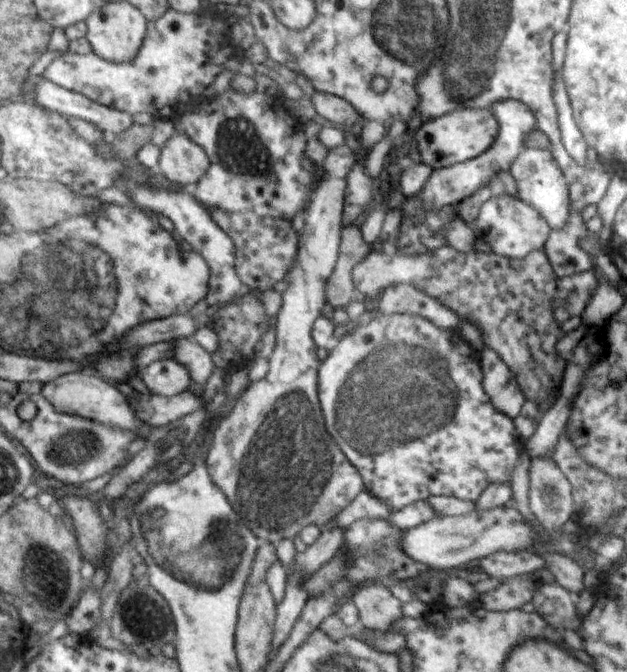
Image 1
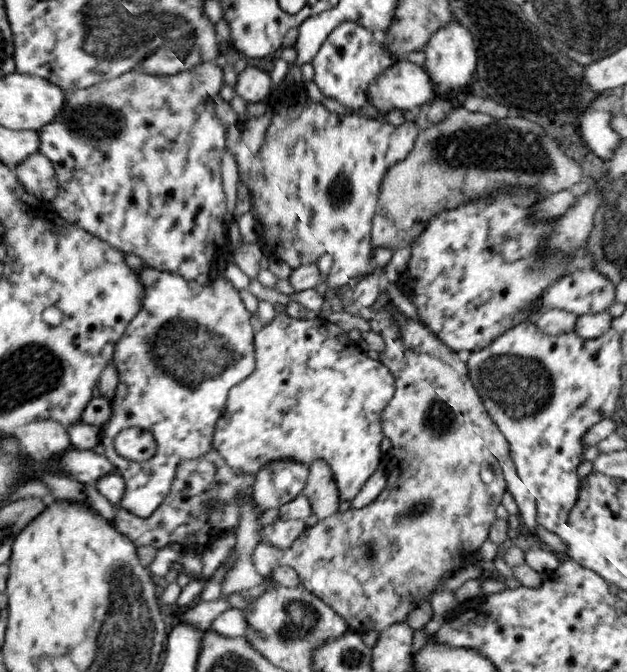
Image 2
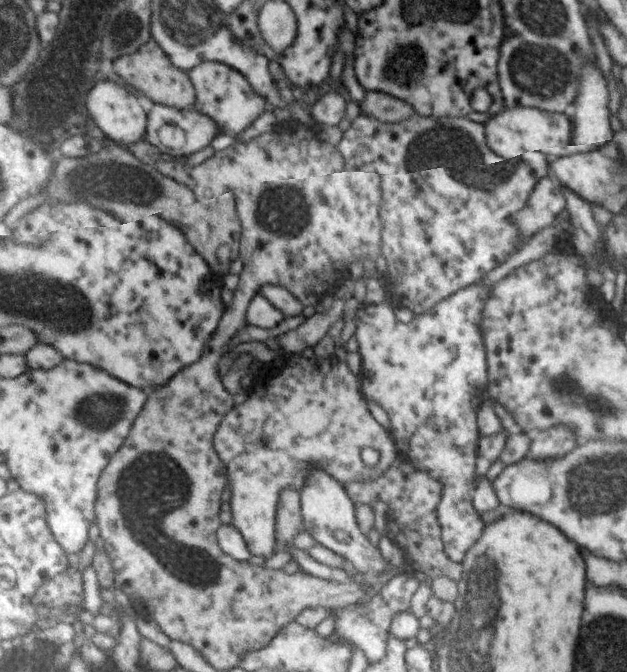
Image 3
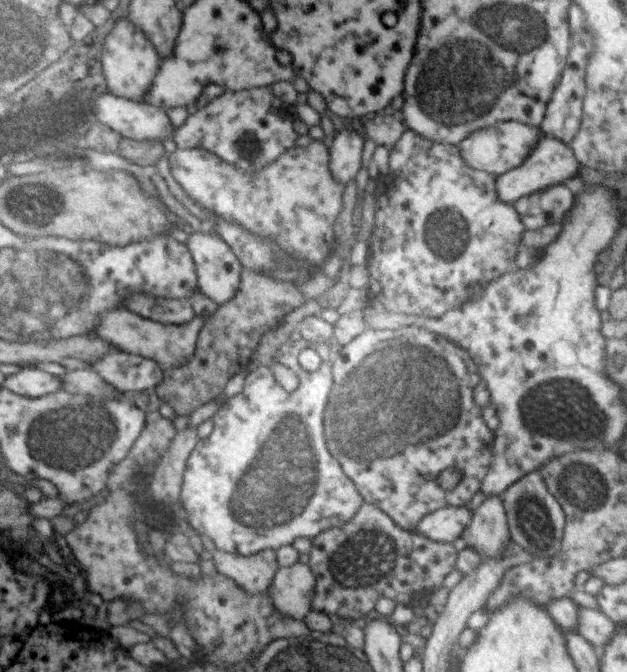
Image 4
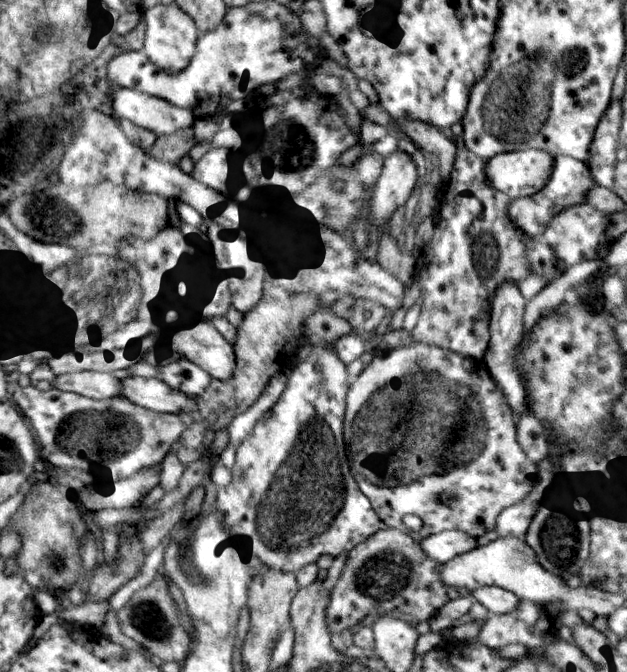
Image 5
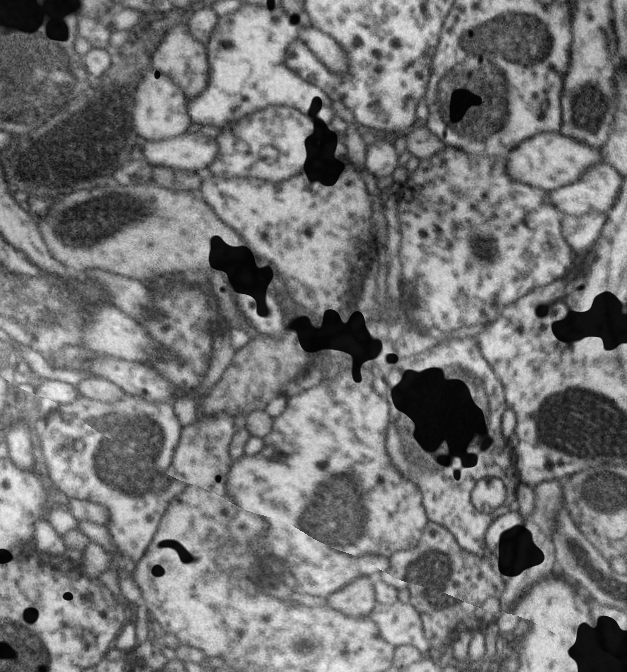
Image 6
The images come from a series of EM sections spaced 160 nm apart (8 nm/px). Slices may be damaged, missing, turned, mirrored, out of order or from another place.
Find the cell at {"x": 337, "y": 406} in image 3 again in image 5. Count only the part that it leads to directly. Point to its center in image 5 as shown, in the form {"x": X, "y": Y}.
{"x": 294, "y": 492}

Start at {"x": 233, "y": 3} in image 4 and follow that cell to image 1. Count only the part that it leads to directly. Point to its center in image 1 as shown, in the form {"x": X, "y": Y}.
{"x": 183, "y": 53}

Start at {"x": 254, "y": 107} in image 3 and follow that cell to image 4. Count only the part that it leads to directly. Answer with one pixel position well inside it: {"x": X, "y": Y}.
{"x": 248, "y": 129}

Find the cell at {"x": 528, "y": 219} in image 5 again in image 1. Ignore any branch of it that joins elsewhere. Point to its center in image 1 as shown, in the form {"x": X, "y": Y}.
{"x": 447, "y": 187}

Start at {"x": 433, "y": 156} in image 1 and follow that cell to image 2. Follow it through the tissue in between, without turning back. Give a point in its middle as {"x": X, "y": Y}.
{"x": 21, "y": 102}

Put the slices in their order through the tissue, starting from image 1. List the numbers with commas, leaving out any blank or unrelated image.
1, 5, 4, 6, 2, 3

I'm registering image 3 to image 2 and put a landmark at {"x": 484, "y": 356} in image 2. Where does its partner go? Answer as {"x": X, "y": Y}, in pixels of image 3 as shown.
{"x": 125, "y": 384}

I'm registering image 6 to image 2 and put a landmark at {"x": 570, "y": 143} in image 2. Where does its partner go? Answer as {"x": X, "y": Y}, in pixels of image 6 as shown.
{"x": 63, "y": 214}

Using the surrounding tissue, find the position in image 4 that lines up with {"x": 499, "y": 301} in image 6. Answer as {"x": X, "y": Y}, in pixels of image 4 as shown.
{"x": 466, "y": 285}

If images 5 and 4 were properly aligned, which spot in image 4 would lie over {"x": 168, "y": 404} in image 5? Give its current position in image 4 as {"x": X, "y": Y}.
{"x": 128, "y": 402}

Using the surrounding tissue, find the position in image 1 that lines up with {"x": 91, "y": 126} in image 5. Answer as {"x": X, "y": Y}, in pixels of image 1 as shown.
{"x": 44, "y": 131}

